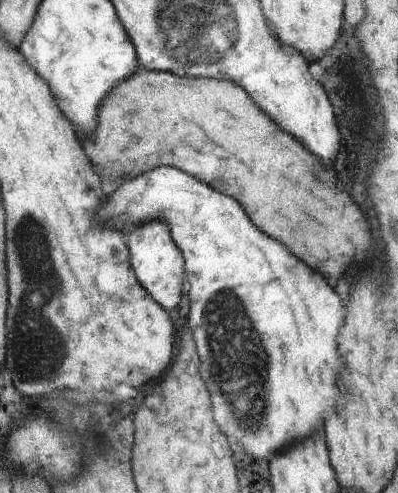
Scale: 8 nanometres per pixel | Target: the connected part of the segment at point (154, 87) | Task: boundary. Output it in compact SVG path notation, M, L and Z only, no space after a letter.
M135 71L123 85L119 85L119 89L113 89L107 101L103 101L103 109L99 109L99 121L95 127L97 131L91 139L83 141L83 149L87 149L87 157L91 157L91 165L95 165L95 173L109 181L119 181L125 177L131 179L161 165L183 169L193 177L199 177L199 181L207 181L207 185L219 189L219 193L227 193L237 201L243 201L243 209L251 213L251 221L255 221L259 229L271 233L271 237L287 245L295 257L307 261L311 269L333 277L335 281L341 279L345 269L349 269L353 263L371 265L375 239L369 233L369 223L363 211L355 205L349 193L335 187L331 169L315 159L297 139L281 131L269 117L239 85L231 81L189 79L163 71Z

